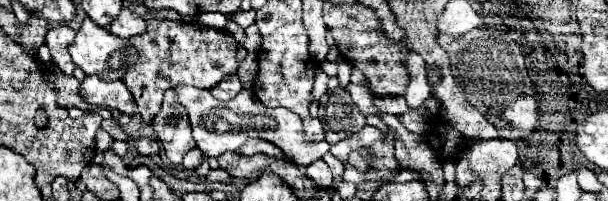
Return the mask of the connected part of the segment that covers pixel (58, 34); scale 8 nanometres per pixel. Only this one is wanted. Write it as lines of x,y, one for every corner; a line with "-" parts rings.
56,25
52,29
48,29
46,33
46,45
50,49
50,61
64,73
64,75
72,75
74,71
74,63
70,59
70,53
68,53
68,45
74,37
74,31
68,27
68,25

